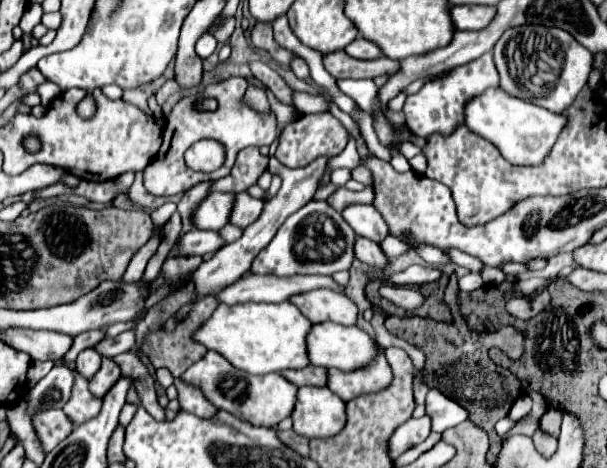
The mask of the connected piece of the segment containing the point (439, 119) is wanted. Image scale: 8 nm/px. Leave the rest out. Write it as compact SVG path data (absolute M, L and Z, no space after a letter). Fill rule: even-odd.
M487 52L479 56L479 60L471 60L471 64L463 64L451 70L441 80L425 82L417 94L411 94L403 106L407 128L423 138L429 138L431 134L449 136L451 132L455 132L457 126L463 126L463 106L467 106L467 100L473 100L475 96L479 96L479 92L497 86L499 86L499 74L493 64L493 54Z

